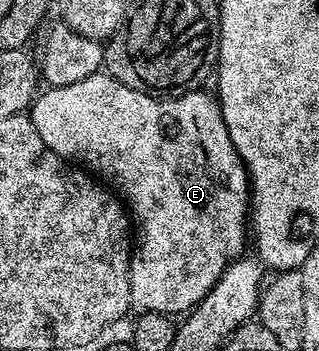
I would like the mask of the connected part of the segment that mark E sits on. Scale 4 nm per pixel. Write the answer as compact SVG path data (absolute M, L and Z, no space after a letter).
M99 74L84 78L84 82L74 82L72 86L59 88L47 87L35 99L28 109L30 121L36 126L36 134L44 138L44 146L61 156L63 160L74 166L81 166L87 173L93 174L99 181L105 182L120 197L123 205L132 217L133 227L136 229L136 243L130 253L130 303L139 313L159 312L162 316L173 317L174 312L189 313L197 308L198 303L216 286L216 282L224 274L224 270L243 255L248 244L248 213L252 199L250 178L246 174L246 166L239 158L238 152L232 146L232 138L228 134L228 126L224 126L222 111L217 99L210 96L206 90L185 92L183 96L163 98L151 96L148 92L141 92L135 88L124 86L115 76Z

